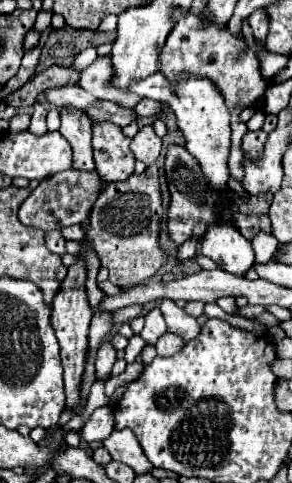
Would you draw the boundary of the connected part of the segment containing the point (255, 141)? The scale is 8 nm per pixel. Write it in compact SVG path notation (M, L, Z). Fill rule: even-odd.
M247 131L247 135L243 137L243 143L241 143L243 153L249 155L249 159L253 159L253 161L261 159L265 139L267 139L265 131Z

